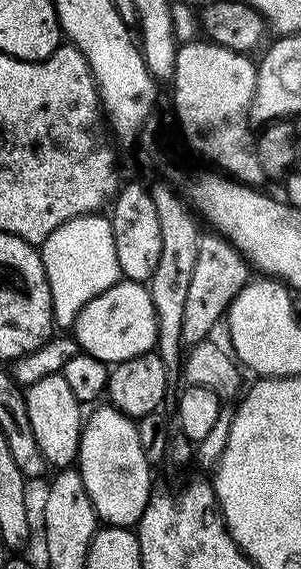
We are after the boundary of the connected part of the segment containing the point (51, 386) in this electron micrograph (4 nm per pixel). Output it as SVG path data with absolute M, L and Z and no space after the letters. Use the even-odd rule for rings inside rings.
M61 373L43 376L43 380L35 380L24 391L27 417L31 420L31 432L34 433L38 451L46 463L53 468L69 468L76 463L77 453L81 447L81 428L83 425L83 404L75 400L67 380Z

